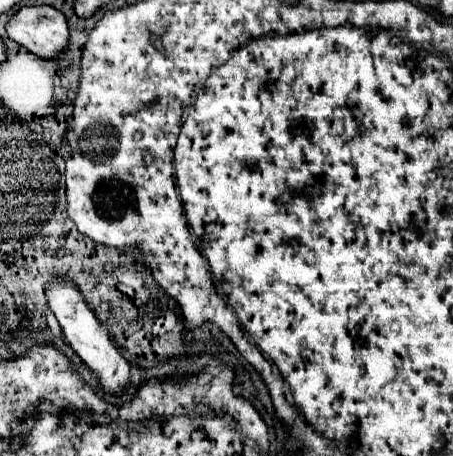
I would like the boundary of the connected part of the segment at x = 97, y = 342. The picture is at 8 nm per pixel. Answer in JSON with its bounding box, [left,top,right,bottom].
[45,277,129,395]

